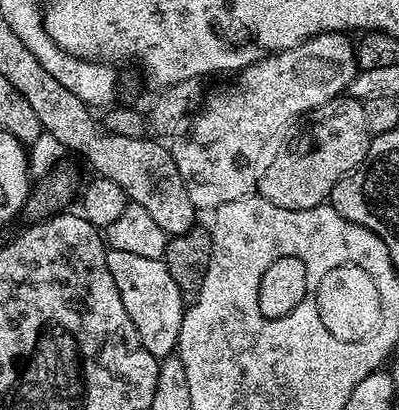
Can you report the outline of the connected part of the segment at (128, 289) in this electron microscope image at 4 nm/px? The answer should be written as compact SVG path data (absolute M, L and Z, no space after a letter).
M108 250L107 264L109 273L113 273L117 293L121 293L121 305L125 305L125 313L129 313L129 321L133 321L137 329L137 337L141 337L141 345L145 345L157 360L174 356L179 346L185 297L181 289L177 289L177 281L169 277L169 269L162 259Z

